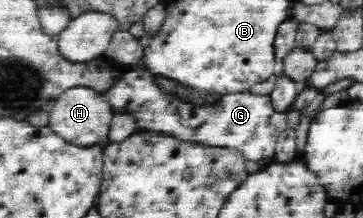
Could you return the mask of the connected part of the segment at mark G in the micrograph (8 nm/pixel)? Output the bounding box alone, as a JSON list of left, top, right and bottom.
[105,67,289,161]

